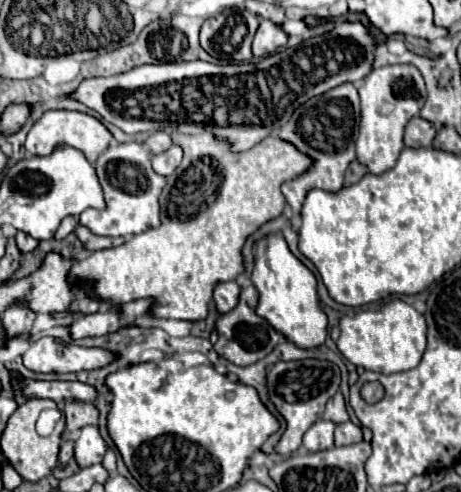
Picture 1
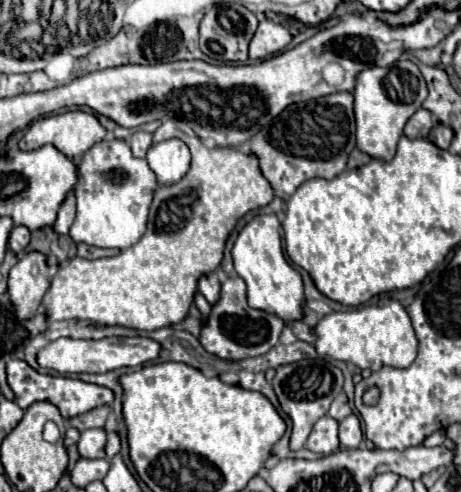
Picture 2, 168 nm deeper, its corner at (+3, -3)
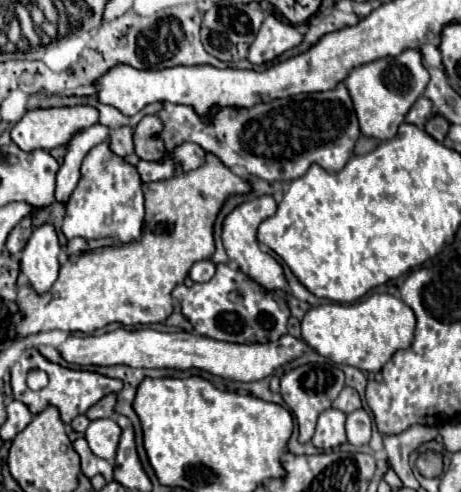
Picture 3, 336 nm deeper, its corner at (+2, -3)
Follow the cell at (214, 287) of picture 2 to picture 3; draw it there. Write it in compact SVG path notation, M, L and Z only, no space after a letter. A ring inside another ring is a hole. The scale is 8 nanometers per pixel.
M199 260L189 270L189 278L193 282L209 282L213 274L215 274L215 264L211 260Z

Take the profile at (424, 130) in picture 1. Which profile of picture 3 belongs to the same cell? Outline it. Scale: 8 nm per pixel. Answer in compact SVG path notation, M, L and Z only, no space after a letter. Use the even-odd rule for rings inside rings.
M421 96L409 110L409 114L405 116L405 122L411 122L411 124L417 124L419 128L425 126L425 120L429 120L429 116L433 114L433 102L425 96Z

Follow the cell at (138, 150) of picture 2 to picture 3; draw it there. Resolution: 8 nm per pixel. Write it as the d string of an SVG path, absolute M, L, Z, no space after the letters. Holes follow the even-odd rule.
M127 126L117 128L113 134L109 134L109 148L121 158L131 154L133 152L133 130Z

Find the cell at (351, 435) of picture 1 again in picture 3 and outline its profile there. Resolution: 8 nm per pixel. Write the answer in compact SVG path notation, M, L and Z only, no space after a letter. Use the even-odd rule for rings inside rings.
M359 408L351 414L347 414L347 438L353 446L363 446L363 444L369 444L371 440L371 416L367 414L367 410Z

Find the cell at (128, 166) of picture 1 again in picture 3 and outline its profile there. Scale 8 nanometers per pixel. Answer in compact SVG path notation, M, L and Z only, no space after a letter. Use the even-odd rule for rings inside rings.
M101 142L91 148L81 164L81 178L77 188L67 200L67 214L61 224L65 238L103 238L111 236L115 242L131 242L141 236L145 206L141 180L135 166L127 164L121 156L109 152L109 144Z

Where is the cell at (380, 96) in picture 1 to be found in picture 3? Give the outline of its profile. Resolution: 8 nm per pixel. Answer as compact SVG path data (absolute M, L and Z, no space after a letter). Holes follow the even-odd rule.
M411 48L403 50L399 56L381 58L353 68L345 78L345 86L351 94L361 132L371 138L391 140L397 134L397 128L405 120L405 114L413 106L413 102L423 94L427 82L429 72L421 62L421 54Z

